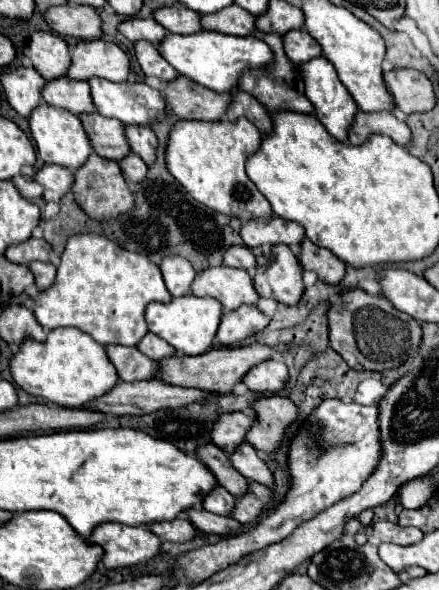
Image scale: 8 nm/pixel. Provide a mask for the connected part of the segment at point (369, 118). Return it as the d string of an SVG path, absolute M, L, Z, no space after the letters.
M358 112L354 118L354 126L350 128L350 144L362 146L374 134L390 136L400 146L412 144L410 128L404 122L396 120L392 112L374 112L374 114Z

